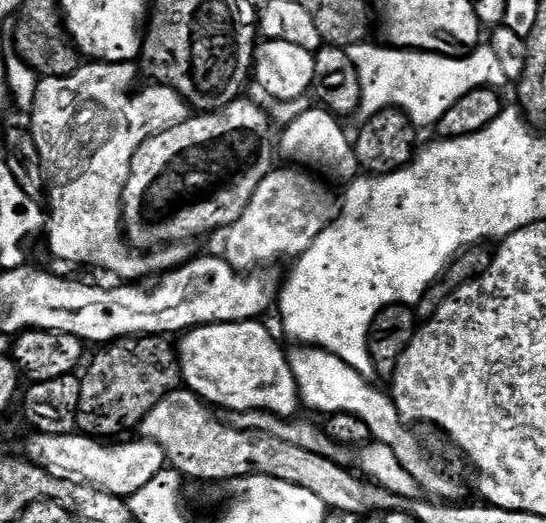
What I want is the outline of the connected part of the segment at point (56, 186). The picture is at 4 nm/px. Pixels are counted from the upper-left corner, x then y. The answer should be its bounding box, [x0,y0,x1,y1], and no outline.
[28,61,195,283]

